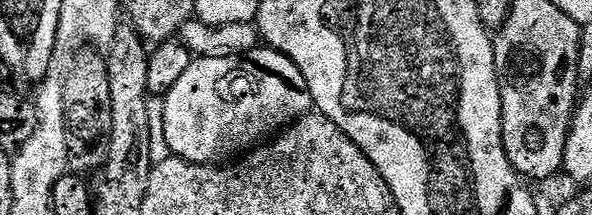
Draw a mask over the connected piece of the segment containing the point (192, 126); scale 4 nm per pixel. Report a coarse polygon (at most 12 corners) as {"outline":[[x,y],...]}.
{"outline":[[267,46],[193,59],[162,104],[169,153],[215,165],[314,108]]}

